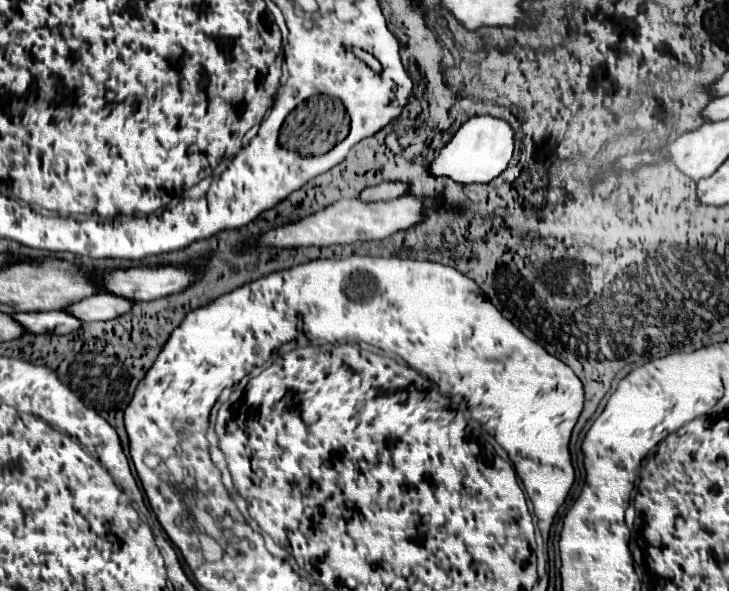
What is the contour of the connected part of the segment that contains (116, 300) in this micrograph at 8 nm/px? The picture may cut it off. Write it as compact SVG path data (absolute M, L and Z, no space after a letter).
M104 292L104 294L96 294L80 300L76 306L70 306L68 312L80 316L84 322L100 322L100 320L118 318L120 314L130 312L132 306L134 306L134 300Z

